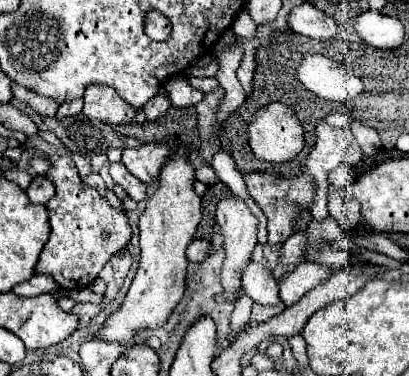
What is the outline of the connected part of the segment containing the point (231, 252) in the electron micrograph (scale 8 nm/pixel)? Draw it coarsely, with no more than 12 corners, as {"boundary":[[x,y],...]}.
{"boundary":[[230,196],[216,206],[224,238],[224,292],[242,292],[256,248],[256,218]]}

